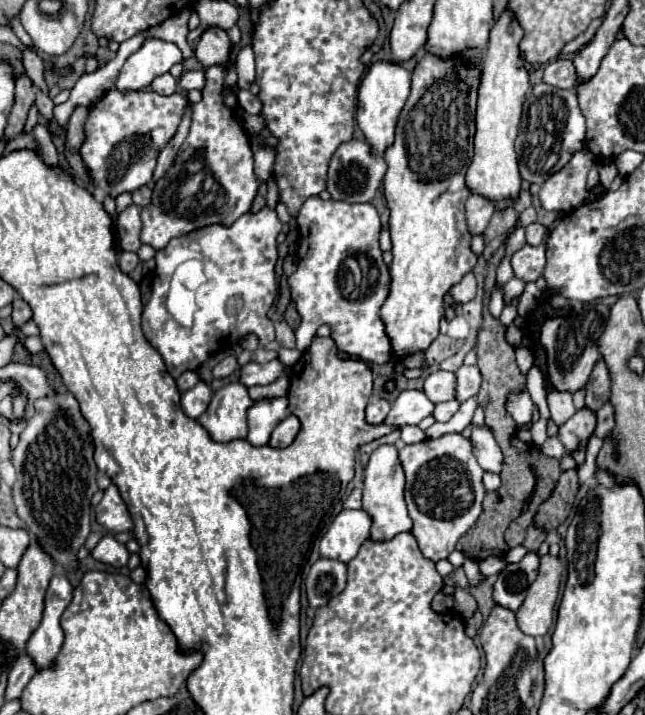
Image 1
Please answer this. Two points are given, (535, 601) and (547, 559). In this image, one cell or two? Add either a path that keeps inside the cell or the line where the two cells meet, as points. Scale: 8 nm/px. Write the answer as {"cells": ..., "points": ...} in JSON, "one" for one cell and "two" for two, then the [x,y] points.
{"cells":"one","points":[[547,580]]}

